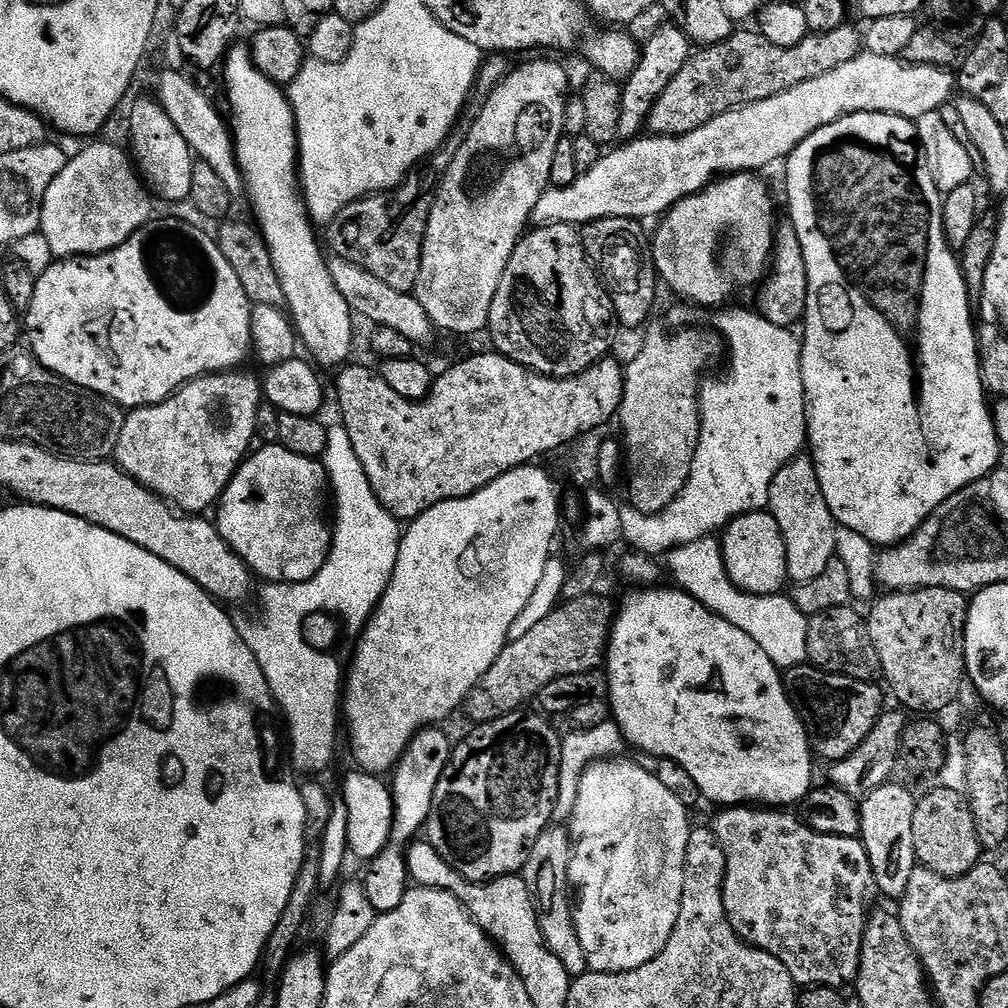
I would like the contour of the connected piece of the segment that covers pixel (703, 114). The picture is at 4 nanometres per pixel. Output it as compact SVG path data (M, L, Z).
M845 22L830 33L813 32L803 36L797 44L785 44L763 36L759 30L733 31L729 40L721 44L709 44L697 51L674 74L674 82L662 90L662 98L654 102L648 115L647 131L654 136L681 136L706 126L714 118L735 108L758 102L762 98L774 98L782 90L802 86L810 78L830 74L838 66L850 62L850 58L862 51L862 32L852 22Z

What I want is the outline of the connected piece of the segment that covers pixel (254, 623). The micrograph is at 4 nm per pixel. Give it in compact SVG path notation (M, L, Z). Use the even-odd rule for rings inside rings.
M332 426L328 429L328 437L326 438L326 450L322 457L322 463L326 474L328 475L328 482L330 485L331 495L334 497L334 504L336 500L336 524L334 520L334 531L332 534L332 549L330 554L326 558L326 562L322 566L322 570L318 570L318 574L314 574L314 578L310 578L306 582L298 582L297 584L270 584L265 583L264 589L260 592L260 617L257 620L242 620L242 618L236 620L236 628L239 630L241 636L245 638L253 638L252 636L264 636L264 652L262 650L256 652L259 666L262 669L262 674L265 675L267 685L270 686L272 699L277 706L282 710L287 722L288 730L290 732L290 746L292 748L292 762L295 768L306 773L306 776L316 776L318 772L324 771L332 762L334 758L334 752L336 750L336 726L340 723L340 705L342 702L342 685L344 682L344 670L341 670L335 655L331 653L314 650L312 646L305 640L305 636L302 634L302 626L304 620L310 614L314 613L326 613L328 615L336 617L343 624L345 631L353 634L353 636L359 635L363 631L368 615L371 615L375 609L376 603L382 598L382 594L388 589L388 584L392 581L392 575L394 574L394 566L398 562L398 550L400 549L400 538L402 535L401 521L397 520L395 516L389 514L386 510L386 506L382 506L382 502L378 502L378 498L374 494L374 490L370 486L370 478L366 478L366 470L362 470L362 462L358 462L358 454L354 450L354 442L350 442L350 434L343 426Z

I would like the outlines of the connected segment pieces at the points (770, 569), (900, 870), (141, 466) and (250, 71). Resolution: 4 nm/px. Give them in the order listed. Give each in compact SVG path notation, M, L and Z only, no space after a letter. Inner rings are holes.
M761 510L734 517L723 529L720 549L726 574L730 574L730 582L734 582L738 590L755 596L779 596L785 591L789 583L786 542L771 512Z
M897 782L878 786L868 796L859 801L860 834L858 839L864 844L866 854L870 854L870 866L874 870L879 895L899 898L906 894L910 874L918 866L914 850L914 810L917 797L908 788Z
M244 370L191 380L170 399L149 408L133 408L125 415L115 463L181 513L207 513L207 508L219 501L257 439L256 419L262 403L257 396L248 396Z
M247 47L229 48L222 64L223 68L224 84L228 87L228 104L232 107L230 124L234 129L236 157L240 169L244 171L246 196L247 199L252 199L252 208L256 211L255 223L270 250L270 258L274 258L274 270L278 274L278 282L282 282L282 294L286 294L286 308L290 313L290 319L296 329L297 337L302 341L303 351L305 348L309 352L307 355L321 369L322 367L339 369L347 365L350 360L348 355L352 352L354 313L346 298L342 298L338 286L334 286L334 278L330 278L325 249L322 244L320 249L320 244L316 241L317 229L302 199L302 189L298 179L300 139L296 137L296 119L292 104L288 101L285 89L279 84L270 82L270 78L266 78L266 74L258 70Z

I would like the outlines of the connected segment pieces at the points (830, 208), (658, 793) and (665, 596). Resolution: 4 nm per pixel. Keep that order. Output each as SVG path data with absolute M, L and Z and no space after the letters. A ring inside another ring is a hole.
M859 112L838 118L822 130L814 130L786 157L788 164L788 212L792 229L802 242L802 254L806 258L808 297L802 321L802 386L808 411L807 447L812 463L830 506L830 514L841 528L849 528L862 534L871 544L895 546L908 540L946 498L958 494L968 484L983 476L991 476L1000 463L1002 445L992 421L992 408L986 395L984 378L980 371L978 328L974 323L974 300L966 286L964 272L960 269L957 253L948 244L944 228L943 208L945 197L930 174L930 162L926 162L926 150L918 138L915 123L894 114Z
M624 759L597 760L585 770L570 817L571 835L578 839L568 883L580 891L580 900L578 896L574 904L578 942L582 942L586 962L594 972L629 972L658 958L666 942L670 942L670 934L674 934L674 922L678 922L684 893L689 809L658 782L655 771L648 769L647 772L642 765Z
M640 586L624 600L624 605L619 605L612 623L612 635L608 637L608 655L606 657L606 675L608 677L608 695L610 712L616 724L624 733L625 741L629 745L649 752L655 758L673 760L698 782L698 790L705 801L713 800L716 806L792 806L799 805L808 797L814 787L812 781L812 760L814 753L808 742L808 730L804 721L796 712L788 691L784 688L784 678L781 669L762 651L762 646L750 638L750 634L742 634L738 626L730 626L722 618L718 618L702 602L698 602L690 594L681 592L675 586L660 588L661 586Z

